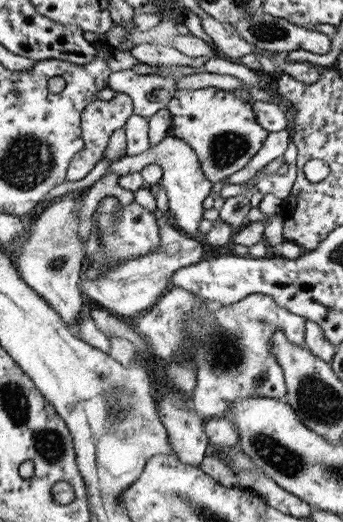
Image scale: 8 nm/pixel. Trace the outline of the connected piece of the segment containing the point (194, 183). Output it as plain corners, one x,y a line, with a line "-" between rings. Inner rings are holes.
172,133
166,134
160,142
136,156
125,156
106,167
104,175
108,173
118,173
118,175
126,175
126,173
136,173
146,165
158,165
162,169
160,185
164,187
164,193
167,197
167,213
172,223
177,224
180,229
184,229
186,233
190,233
197,239
201,234
198,231
198,222
202,219
202,200
212,194
212,182
208,181
202,170
200,170
199,162
196,155
192,152
192,148
186,142
179,140

